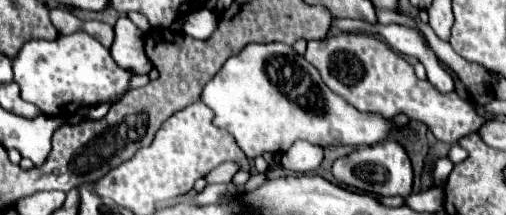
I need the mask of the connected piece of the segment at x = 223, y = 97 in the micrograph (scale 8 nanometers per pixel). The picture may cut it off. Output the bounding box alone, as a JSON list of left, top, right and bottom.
[200,41,392,159]

